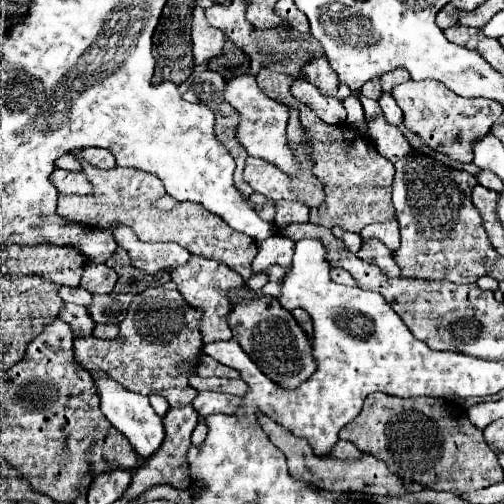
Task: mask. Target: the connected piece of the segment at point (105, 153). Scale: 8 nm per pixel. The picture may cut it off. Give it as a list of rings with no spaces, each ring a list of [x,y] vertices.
[[[87,148],[87,150],[81,150],[83,158],[89,160],[93,166],[97,168],[113,168],[117,162],[115,162],[115,156],[111,150],[103,150],[103,148]]]

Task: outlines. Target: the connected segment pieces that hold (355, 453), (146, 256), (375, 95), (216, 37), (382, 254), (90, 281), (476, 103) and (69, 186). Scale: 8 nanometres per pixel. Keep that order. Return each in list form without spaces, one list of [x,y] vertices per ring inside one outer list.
[[[341,440],[335,444],[335,448],[331,450],[331,456],[335,458],[341,458],[341,460],[353,460],[353,458],[359,458],[361,452],[357,450],[357,446],[353,446],[351,442],[347,440]]]
[[[113,226],[111,232],[115,242],[127,250],[131,264],[145,274],[183,266],[191,258],[191,254],[175,242],[141,242],[133,232],[129,232],[129,226]]]
[[[375,77],[368,81],[361,89],[360,93],[364,96],[373,99],[378,100],[382,93],[381,84],[379,82],[379,78]]]
[[[195,8],[193,10],[193,28],[191,28],[191,40],[193,40],[193,60],[195,64],[209,62],[211,58],[219,56],[225,46],[225,34],[205,20],[205,10]]]
[[[369,240],[369,242],[363,242],[361,250],[357,252],[359,258],[363,258],[365,262],[371,262],[375,266],[379,266],[383,270],[383,274],[387,276],[399,276],[399,266],[395,264],[393,260],[393,252],[379,240]]]
[[[87,264],[81,286],[91,294],[109,294],[117,282],[117,274],[107,264]]]
[[[407,80],[395,86],[391,94],[403,112],[405,126],[433,150],[439,150],[459,162],[473,160],[471,142],[477,136],[487,134],[493,122],[497,122],[499,114],[503,112],[503,106],[499,102],[487,98],[461,98],[453,94],[443,82],[437,80],[423,80],[423,82]]]
[[[55,170],[51,174],[51,182],[57,186],[61,194],[91,194],[93,192],[93,184],[83,172]]]

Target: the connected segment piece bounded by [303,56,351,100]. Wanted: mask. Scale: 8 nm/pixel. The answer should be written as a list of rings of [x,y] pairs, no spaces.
[[[321,56],[315,62],[307,64],[303,68],[303,76],[315,84],[323,94],[335,96],[337,100],[343,100],[351,94],[349,86],[341,86],[341,82],[337,82],[337,74],[333,74],[333,68],[329,66],[329,62]]]

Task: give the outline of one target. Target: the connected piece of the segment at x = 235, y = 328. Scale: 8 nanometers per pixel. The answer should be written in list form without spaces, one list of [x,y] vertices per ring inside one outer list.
[[[241,290],[229,292],[231,298],[231,312],[229,312],[229,328],[233,332],[233,340],[249,354],[249,358],[279,386],[283,388],[297,388],[303,380],[307,380],[315,370],[315,360],[311,356],[311,344],[307,334],[297,326],[297,320],[289,310],[281,304],[277,312],[259,312],[255,302],[247,300],[247,294]]]

